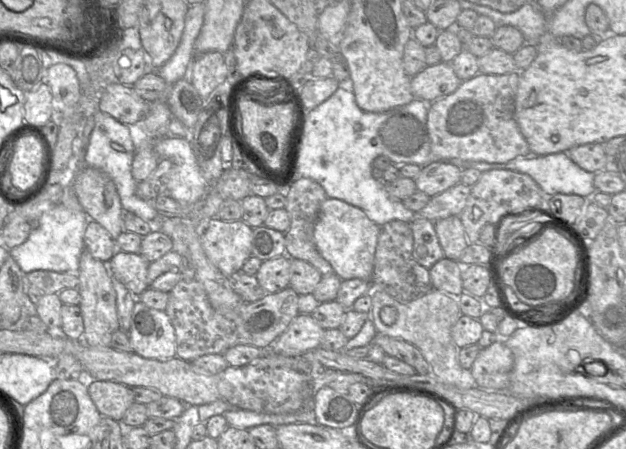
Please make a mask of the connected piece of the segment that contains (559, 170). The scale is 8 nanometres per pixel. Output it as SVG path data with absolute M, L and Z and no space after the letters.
M559 152L547 155L536 155L529 153L525 156L517 157L507 163L487 163L483 161L449 161L457 163L462 169L474 168L480 172L492 169L508 169L520 173L528 174L539 185L544 194L549 197L557 193L575 194L590 199L595 193L594 175L580 168L568 156L566 152Z

